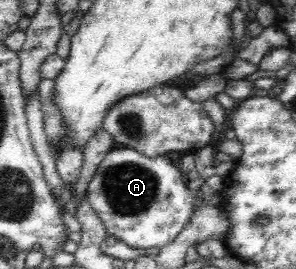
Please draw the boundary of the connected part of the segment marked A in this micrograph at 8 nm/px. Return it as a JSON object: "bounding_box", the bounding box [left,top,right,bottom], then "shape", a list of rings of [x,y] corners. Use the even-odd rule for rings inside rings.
{"bounding_box":[86,147,193,249],"shape":[[[115,147],[97,168],[92,182],[88,185],[86,196],[89,204],[99,214],[105,224],[107,234],[122,240],[132,249],[163,249],[171,244],[188,223],[193,210],[193,191],[187,188],[188,180],[179,170],[176,162],[167,156],[147,158],[131,149]]]}

